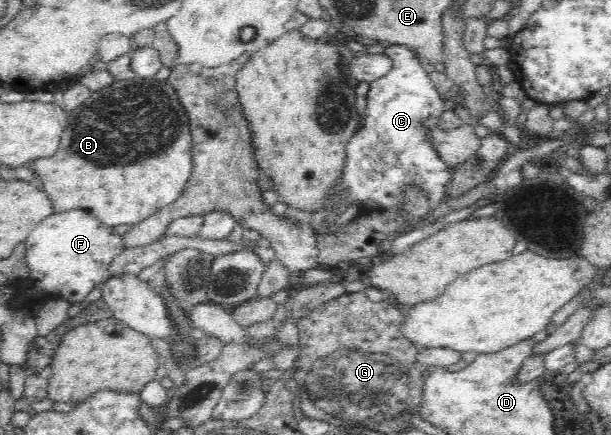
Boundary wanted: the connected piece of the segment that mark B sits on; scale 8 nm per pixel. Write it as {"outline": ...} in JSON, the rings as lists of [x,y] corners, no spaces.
{"outline":[[[137,77],[131,80],[116,80],[112,85],[93,92],[91,97],[77,111],[73,111],[69,115],[71,115],[69,125],[65,127],[65,133],[63,133],[63,139],[61,139],[61,149],[57,151],[57,155],[47,157],[47,159],[36,159],[31,163],[34,172],[37,173],[37,177],[43,183],[43,191],[51,197],[51,203],[53,203],[57,213],[71,211],[72,209],[84,209],[95,212],[101,222],[108,226],[135,225],[147,219],[149,215],[153,215],[158,209],[175,202],[181,196],[187,181],[190,179],[193,167],[192,135],[189,117],[185,112],[185,108],[183,108],[175,89],[167,81],[156,81],[154,77],[151,79]]]}

